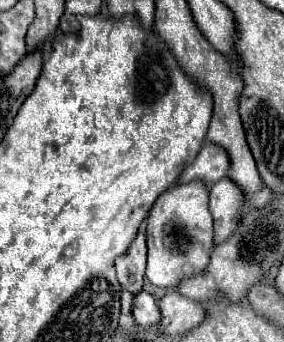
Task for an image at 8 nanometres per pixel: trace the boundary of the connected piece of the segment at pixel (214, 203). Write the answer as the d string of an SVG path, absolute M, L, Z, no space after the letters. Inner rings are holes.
M227 177L217 181L209 189L209 211L215 221L215 235L213 235L215 245L223 243L235 231L241 203L243 195L239 187L235 187L235 183L231 183L231 179Z

